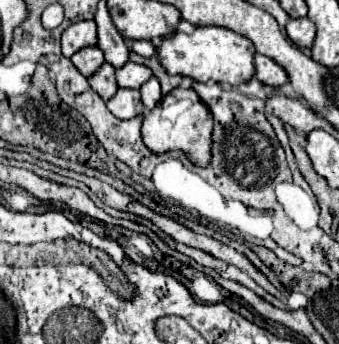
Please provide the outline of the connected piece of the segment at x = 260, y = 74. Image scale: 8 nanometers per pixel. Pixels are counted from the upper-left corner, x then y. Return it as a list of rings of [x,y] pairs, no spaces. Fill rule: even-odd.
[[[260,53],[254,55],[254,77],[260,83],[272,85],[272,87],[280,87],[288,83],[288,75],[284,75],[284,69]]]

